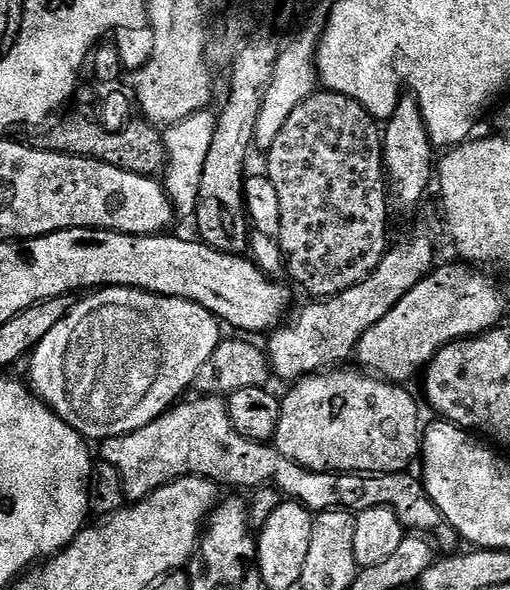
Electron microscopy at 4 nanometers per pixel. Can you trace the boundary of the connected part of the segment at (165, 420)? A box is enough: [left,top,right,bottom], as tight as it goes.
[99,394,458,550]

